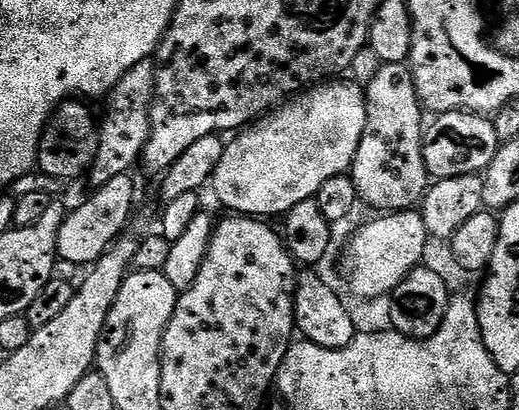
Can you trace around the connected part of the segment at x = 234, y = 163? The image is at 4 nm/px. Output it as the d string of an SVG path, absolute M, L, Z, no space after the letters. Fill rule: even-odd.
M330 79L291 96L269 115L241 130L235 141L226 141L226 150L220 155L220 163L216 163L212 178L212 190L226 211L255 219L281 218L292 211L296 203L317 198L320 187L324 187L328 179L341 177L349 170L354 164L356 147L360 147L364 135L366 94L361 84L353 85L342 80L346 79Z

